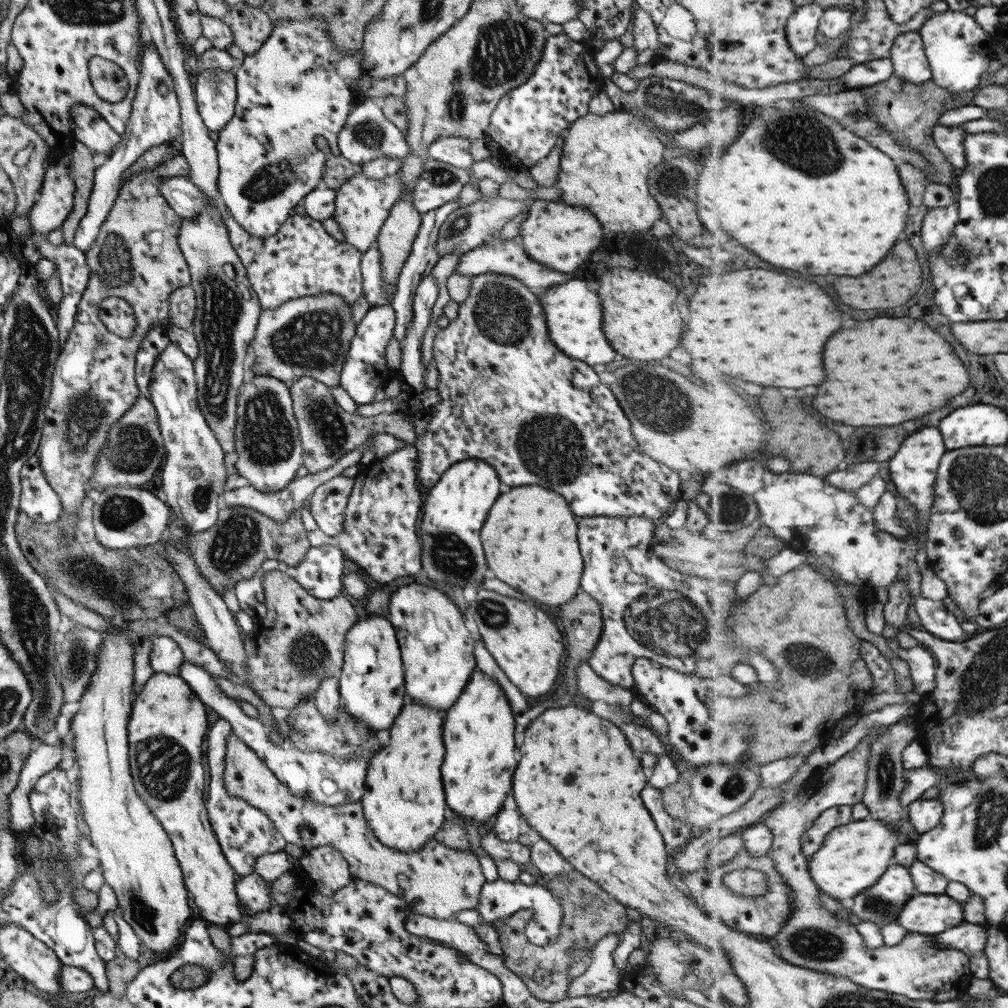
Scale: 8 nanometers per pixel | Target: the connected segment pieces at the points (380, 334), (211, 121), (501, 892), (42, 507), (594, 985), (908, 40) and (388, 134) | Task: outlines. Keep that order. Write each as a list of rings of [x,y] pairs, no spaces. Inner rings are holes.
[[[391,306],[370,307],[357,324],[345,363],[339,377],[339,386],[354,400],[355,404],[367,404],[375,400],[375,390],[383,389],[385,376],[390,373],[385,360],[385,346],[393,336],[394,312]]]
[[[208,68],[192,76],[198,115],[212,131],[220,131],[231,120],[236,100],[236,84],[231,70]]]
[[[499,878],[493,882],[485,881],[482,884],[475,910],[477,910],[479,917],[481,917],[486,924],[491,924],[494,920],[510,917],[513,913],[521,909],[532,909],[535,914],[545,914],[545,918],[551,918],[551,928],[555,928],[557,924],[560,924],[562,919],[559,900],[556,900],[544,885],[527,885],[519,880],[507,882]]]
[[[27,457],[19,471],[19,511],[33,522],[49,523],[60,516],[61,502],[57,493],[47,484],[38,458]]]
[[[623,932],[606,934],[594,944],[589,966],[570,981],[566,996],[591,996],[619,988],[625,971],[619,971],[608,963],[611,960],[610,953],[620,943],[622,935]]]
[[[921,32],[900,34],[895,39],[891,59],[894,62],[894,74],[900,79],[921,84],[933,78]]]
[[[364,97],[364,101],[359,105],[352,105],[343,123],[343,128],[337,135],[336,143],[339,155],[353,164],[365,164],[380,156],[402,160],[410,151],[405,142],[404,134],[384,117],[378,101],[369,97]]]

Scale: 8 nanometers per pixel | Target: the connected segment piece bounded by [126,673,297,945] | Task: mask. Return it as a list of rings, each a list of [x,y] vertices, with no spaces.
[[[153,673],[143,684],[141,691],[135,694],[131,712],[127,719],[128,761],[129,772],[133,778],[133,790],[138,792],[145,806],[159,821],[165,832],[174,857],[177,859],[182,879],[187,891],[193,894],[193,902],[207,925],[219,926],[225,934],[241,936],[242,934],[267,934],[278,939],[280,944],[293,945],[295,938],[289,934],[291,920],[283,914],[282,906],[273,906],[264,912],[257,912],[253,916],[243,916],[239,908],[234,882],[237,875],[225,860],[221,848],[211,831],[207,820],[207,807],[203,800],[203,738],[207,732],[207,714],[205,705],[195,696],[189,685],[177,675]]]

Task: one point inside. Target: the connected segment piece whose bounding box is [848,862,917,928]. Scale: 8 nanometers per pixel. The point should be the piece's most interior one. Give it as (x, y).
(882, 904)

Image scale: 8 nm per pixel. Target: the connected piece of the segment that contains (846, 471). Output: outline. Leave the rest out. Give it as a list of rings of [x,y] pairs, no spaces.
[[[863,462],[863,464],[855,464],[842,467],[840,470],[829,473],[824,479],[831,486],[836,486],[841,490],[851,492],[858,491],[860,488],[869,484],[881,472],[881,464],[879,462]]]

